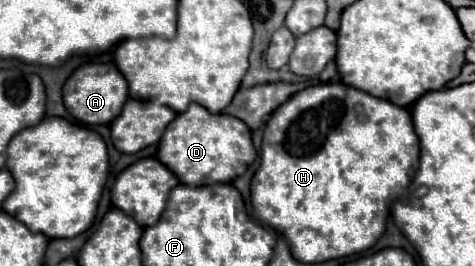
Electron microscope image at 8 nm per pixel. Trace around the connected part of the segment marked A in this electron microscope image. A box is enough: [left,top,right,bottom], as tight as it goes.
[63,63,127,125]

